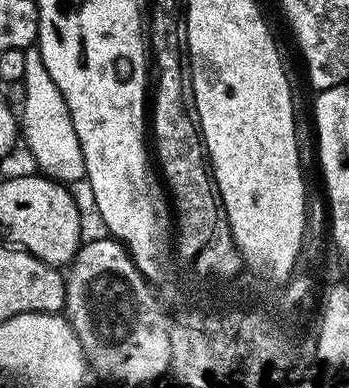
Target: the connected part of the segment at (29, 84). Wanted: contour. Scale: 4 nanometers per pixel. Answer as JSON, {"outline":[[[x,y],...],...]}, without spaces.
{"outline":[[[39,48],[24,50],[26,71],[22,88],[24,88],[24,117],[22,113],[22,141],[28,144],[32,157],[41,165],[47,176],[61,182],[83,182],[84,160],[78,143],[78,135],[74,135],[74,123],[70,119],[70,111],[66,107],[66,99],[62,99],[62,91],[58,91],[58,83],[50,79],[50,71],[46,71],[46,63],[42,63]]]}

